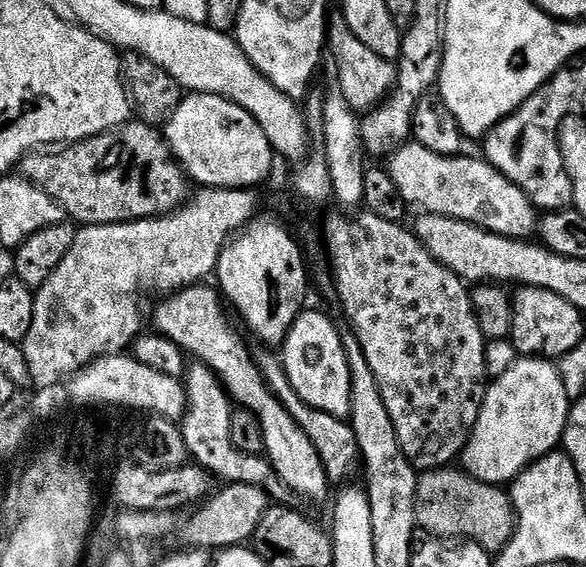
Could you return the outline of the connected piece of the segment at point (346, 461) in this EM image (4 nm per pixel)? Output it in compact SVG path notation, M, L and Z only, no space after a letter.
M256 350L254 357L255 364L259 366L259 371L263 374L263 380L267 382L267 387L275 394L277 401L281 401L281 405L285 405L285 409L293 417L293 421L297 421L297 425L301 425L305 437L309 437L309 441L313 441L313 449L317 449L317 457L321 457L321 465L327 474L328 484L339 483L338 485L343 485L350 480L347 479L350 475L360 474L361 456L357 437L353 433L350 422L347 419L333 417L333 413L313 409L313 405L306 403L297 393L297 389L293 389L287 376L287 370L283 368L282 358L274 350L259 350L263 351Z

